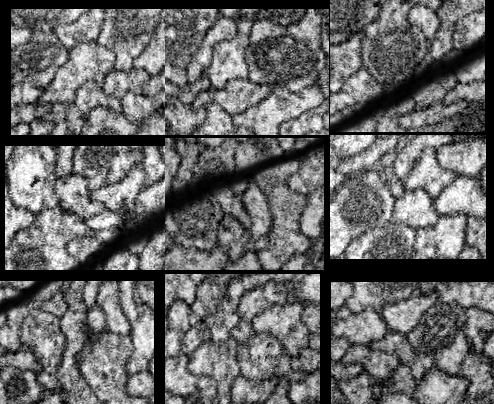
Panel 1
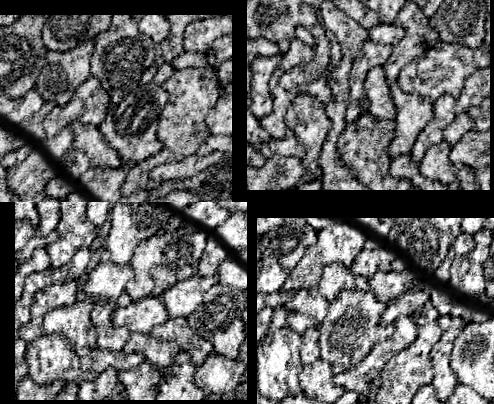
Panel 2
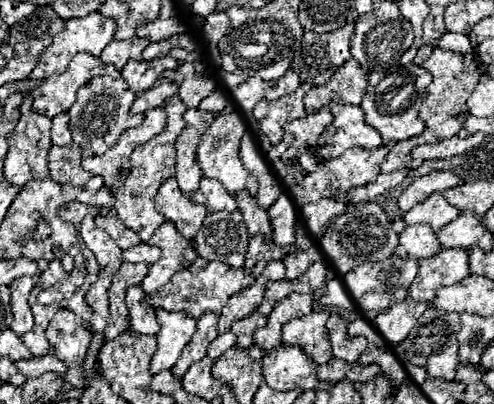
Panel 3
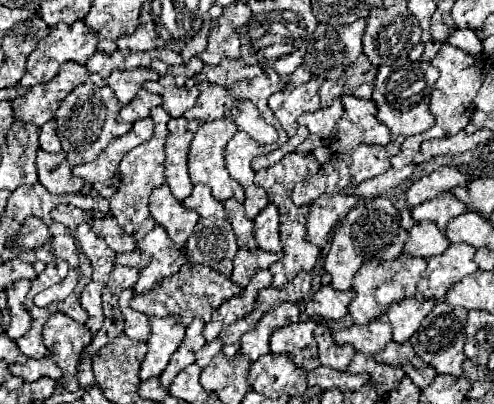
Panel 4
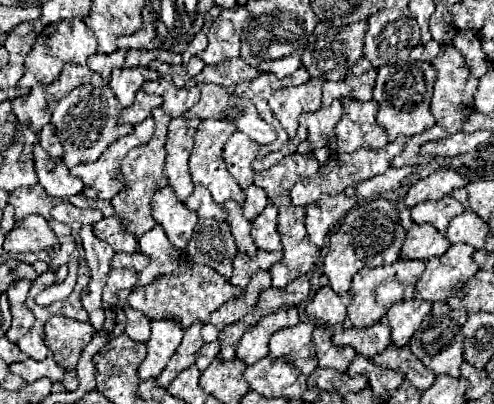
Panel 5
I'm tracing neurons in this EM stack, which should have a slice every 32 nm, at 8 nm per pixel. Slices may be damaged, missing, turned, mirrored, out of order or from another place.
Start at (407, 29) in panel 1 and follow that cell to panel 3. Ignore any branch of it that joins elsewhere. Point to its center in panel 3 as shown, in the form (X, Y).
(382, 37)

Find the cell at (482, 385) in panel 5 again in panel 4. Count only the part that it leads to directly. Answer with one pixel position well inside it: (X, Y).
(481, 385)

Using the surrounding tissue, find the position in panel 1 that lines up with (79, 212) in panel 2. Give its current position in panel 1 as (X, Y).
(291, 225)

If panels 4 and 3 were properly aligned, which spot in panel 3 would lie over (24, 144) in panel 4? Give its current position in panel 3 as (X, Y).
(34, 138)

